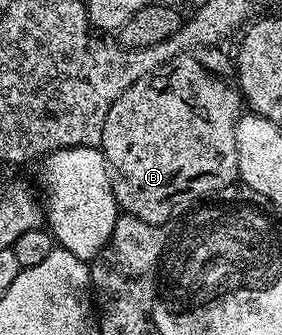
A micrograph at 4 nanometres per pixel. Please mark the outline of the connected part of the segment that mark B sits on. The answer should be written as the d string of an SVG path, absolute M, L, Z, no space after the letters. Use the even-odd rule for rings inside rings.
M211 46L209 48L191 48L189 52L181 52L180 55L157 68L152 74L144 74L144 78L140 78L140 82L132 82L132 86L128 86L128 90L124 90L124 94L120 94L120 98L116 98L116 102L112 102L112 110L108 110L108 118L104 118L104 134L100 151L102 157L106 159L106 167L110 170L110 185L114 191L114 201L125 215L135 216L149 224L165 224L179 210L189 209L195 202L205 201L207 198L223 192L239 179L236 126L239 116L244 112L244 101L234 77L235 65L232 63L231 57L229 60L221 52L222 50L221 47Z

